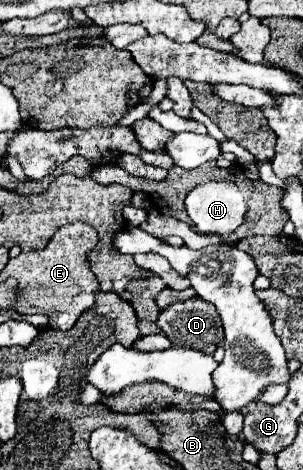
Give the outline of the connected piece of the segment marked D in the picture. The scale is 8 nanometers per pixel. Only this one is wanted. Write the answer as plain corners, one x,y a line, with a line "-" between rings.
201,298
171,304
161,312
157,324
175,346
189,346
213,354
223,344
219,312

